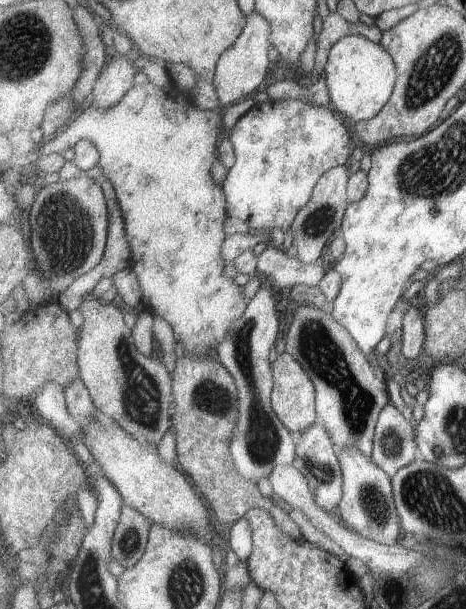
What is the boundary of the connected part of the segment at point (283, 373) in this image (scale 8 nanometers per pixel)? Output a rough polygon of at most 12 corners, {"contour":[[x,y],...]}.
{"contour":[[291,353],[271,365],[273,410],[292,433],[318,422],[315,383]]}

